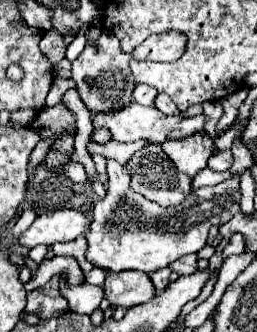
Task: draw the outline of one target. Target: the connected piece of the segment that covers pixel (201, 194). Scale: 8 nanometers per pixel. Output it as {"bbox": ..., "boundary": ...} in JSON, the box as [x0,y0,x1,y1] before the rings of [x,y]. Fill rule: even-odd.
{"bbox":[86,160,240,272],"boundary":[[[108,160],[108,192],[94,206],[94,220],[86,234],[88,252],[86,258],[104,270],[140,270],[154,272],[170,266],[180,256],[194,254],[204,248],[210,226],[226,224],[240,212],[240,176],[234,174],[228,180],[192,190],[186,200],[176,208],[162,208],[156,202],[146,200],[130,190],[130,174],[114,160]]]}

